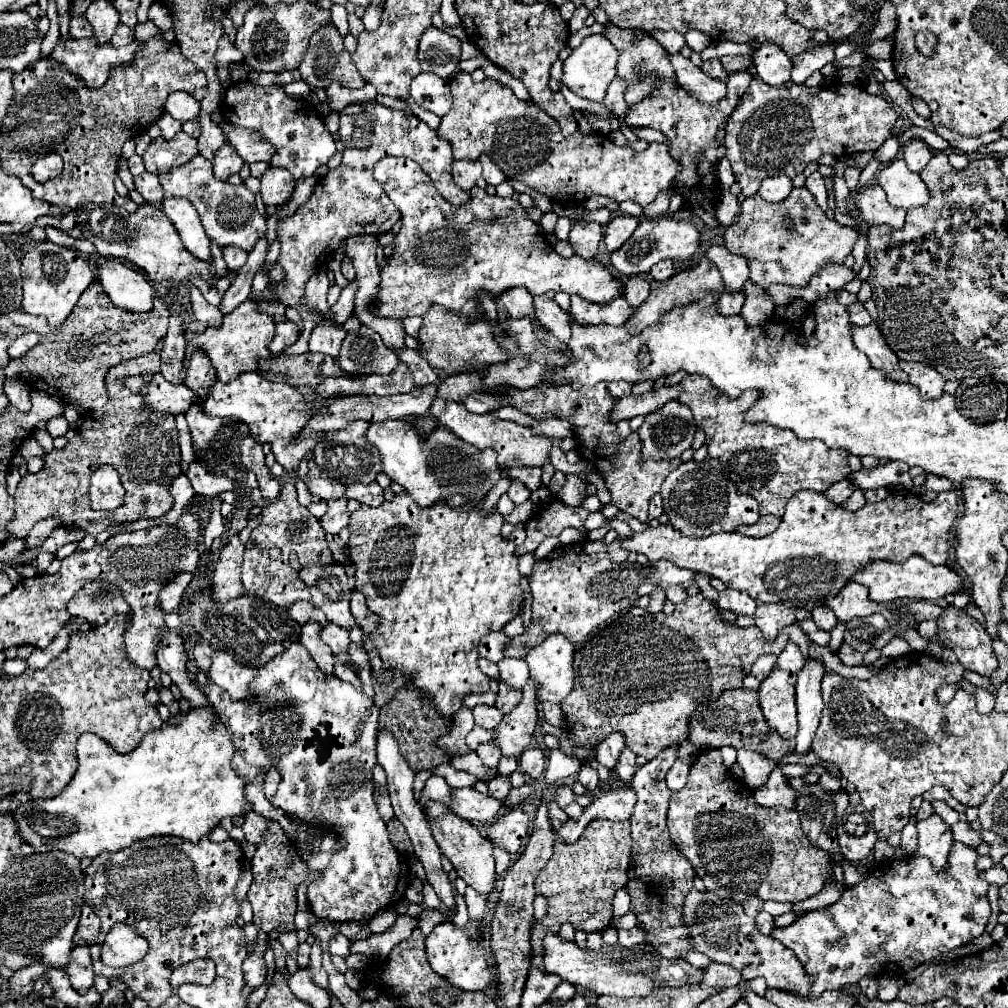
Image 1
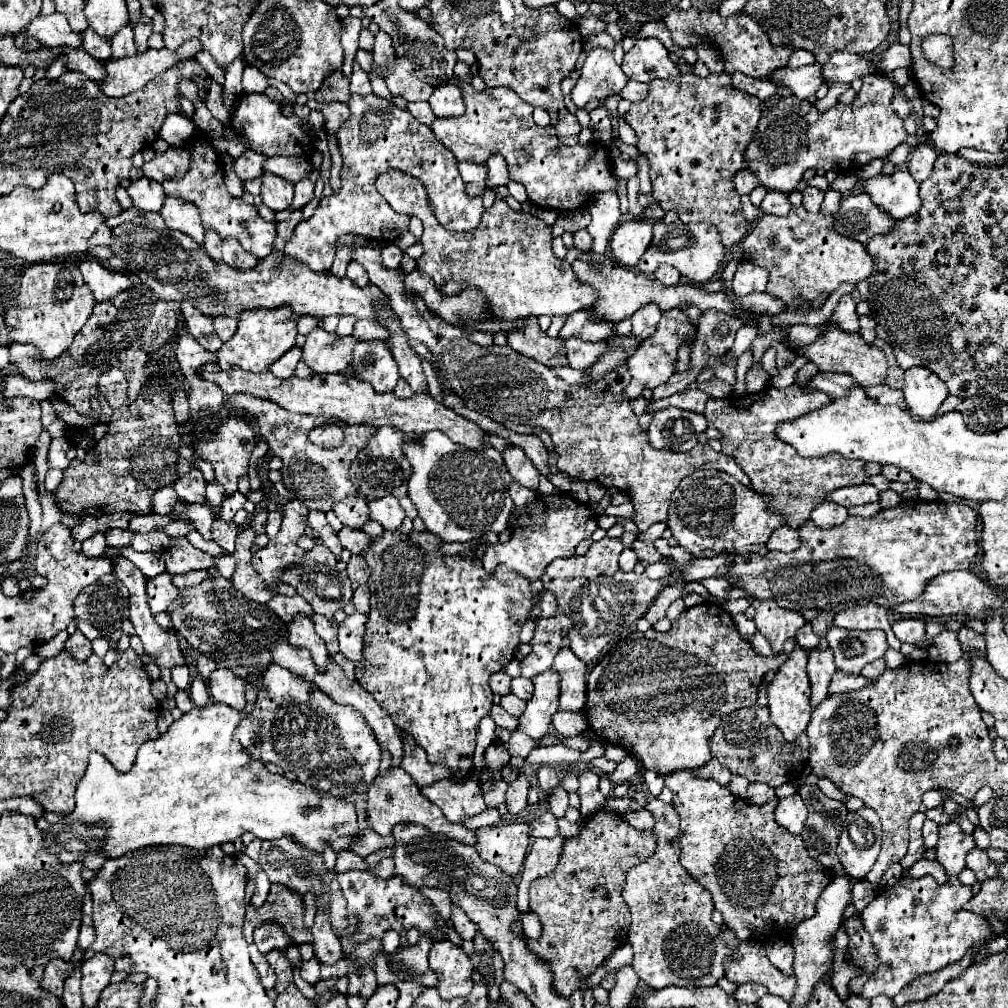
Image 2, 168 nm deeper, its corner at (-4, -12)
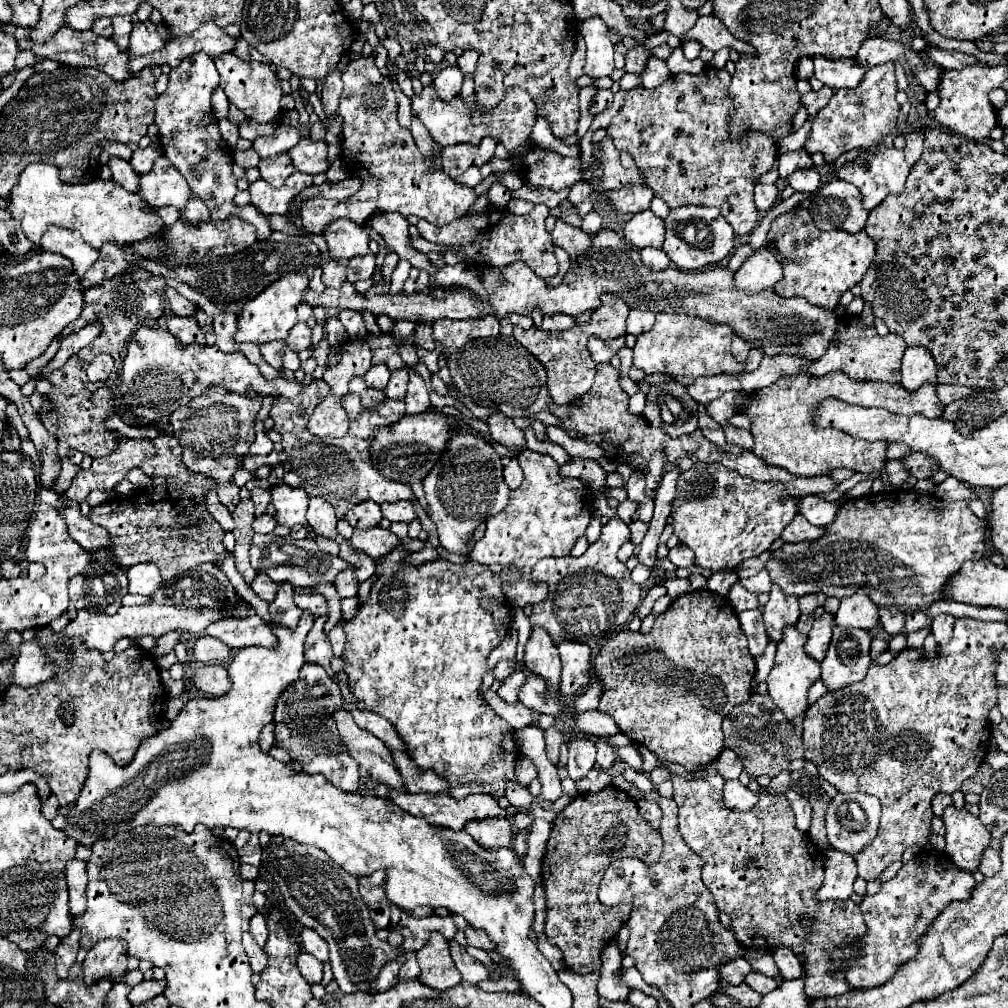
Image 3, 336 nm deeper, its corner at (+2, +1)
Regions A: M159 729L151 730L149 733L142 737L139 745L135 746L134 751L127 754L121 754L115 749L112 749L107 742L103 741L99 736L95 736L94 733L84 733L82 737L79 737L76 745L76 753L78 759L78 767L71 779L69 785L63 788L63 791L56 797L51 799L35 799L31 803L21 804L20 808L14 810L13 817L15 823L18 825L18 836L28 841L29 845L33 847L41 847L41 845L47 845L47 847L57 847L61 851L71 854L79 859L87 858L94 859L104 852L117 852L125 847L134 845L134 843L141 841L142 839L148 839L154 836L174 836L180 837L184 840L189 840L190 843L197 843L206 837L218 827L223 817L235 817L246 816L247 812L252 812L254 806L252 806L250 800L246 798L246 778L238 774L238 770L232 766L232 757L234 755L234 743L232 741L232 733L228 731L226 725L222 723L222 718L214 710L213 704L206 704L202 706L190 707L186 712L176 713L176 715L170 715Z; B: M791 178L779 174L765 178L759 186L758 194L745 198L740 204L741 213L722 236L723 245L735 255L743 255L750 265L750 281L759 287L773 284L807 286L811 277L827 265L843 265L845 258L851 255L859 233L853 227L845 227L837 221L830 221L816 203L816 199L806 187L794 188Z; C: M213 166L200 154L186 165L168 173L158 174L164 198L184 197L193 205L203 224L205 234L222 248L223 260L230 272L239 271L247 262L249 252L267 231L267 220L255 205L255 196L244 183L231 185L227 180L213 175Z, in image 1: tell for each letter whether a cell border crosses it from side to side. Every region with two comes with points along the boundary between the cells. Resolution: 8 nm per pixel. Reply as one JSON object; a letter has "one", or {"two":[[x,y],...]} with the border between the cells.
{"A":"one","B":{"two":[[794,188],[787,196],[777,202],[765,200],[758,193]]},"C":{"two":[[222,248],[233,244],[244,248],[248,252]]}}

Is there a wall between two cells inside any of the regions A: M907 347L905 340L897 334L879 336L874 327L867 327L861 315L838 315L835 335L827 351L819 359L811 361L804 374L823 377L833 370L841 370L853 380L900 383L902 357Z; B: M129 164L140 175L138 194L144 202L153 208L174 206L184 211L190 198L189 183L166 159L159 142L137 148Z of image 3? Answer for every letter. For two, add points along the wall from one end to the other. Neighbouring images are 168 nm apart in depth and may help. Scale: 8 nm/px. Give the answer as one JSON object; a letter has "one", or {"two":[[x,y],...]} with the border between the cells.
{"A":"one","B":{"two":[[162,153],[152,164],[151,169],[140,175]]}}

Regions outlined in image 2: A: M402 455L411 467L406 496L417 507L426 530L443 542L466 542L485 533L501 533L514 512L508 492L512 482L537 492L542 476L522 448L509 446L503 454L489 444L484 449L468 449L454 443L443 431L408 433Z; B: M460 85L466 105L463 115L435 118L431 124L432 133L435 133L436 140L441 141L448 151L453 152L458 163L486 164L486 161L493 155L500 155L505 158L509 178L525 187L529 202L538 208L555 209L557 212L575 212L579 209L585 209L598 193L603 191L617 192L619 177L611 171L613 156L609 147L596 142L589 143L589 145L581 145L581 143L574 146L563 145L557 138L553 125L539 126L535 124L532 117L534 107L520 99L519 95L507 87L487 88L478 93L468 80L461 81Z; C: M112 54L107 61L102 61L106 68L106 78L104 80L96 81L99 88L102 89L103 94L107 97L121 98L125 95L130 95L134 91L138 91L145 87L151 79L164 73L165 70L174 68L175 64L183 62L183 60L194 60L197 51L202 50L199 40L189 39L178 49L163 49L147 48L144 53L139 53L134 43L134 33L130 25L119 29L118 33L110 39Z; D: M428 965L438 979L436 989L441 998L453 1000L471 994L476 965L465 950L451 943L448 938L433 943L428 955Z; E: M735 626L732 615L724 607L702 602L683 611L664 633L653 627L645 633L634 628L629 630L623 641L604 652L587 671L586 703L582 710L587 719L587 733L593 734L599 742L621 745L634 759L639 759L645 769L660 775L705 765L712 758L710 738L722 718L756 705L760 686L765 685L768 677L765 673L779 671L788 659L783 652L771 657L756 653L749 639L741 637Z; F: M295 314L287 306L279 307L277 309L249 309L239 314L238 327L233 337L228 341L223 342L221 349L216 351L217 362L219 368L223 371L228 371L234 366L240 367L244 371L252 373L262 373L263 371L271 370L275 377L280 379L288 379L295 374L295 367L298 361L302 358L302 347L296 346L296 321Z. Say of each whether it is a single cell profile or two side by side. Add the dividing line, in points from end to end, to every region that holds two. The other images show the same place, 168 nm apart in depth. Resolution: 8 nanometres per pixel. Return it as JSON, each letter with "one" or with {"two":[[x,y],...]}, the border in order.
{"A":{"two":[[502,454],[503,464],[512,481]]},"B":"one","C":{"two":[[138,52],[120,58],[111,58]]},"D":"one","E":"one","F":{"two":[[295,346],[291,346],[286,350],[270,366],[270,369]]}}

